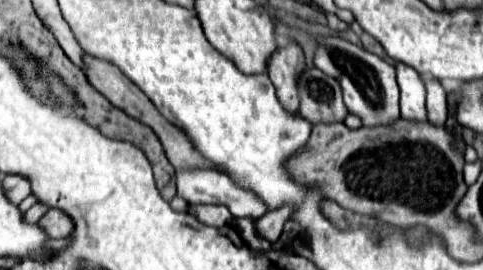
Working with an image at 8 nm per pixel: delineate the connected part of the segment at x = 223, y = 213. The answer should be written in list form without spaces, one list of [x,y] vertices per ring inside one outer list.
[[[193,206],[195,216],[209,226],[225,226],[232,220],[232,214],[225,206]]]

